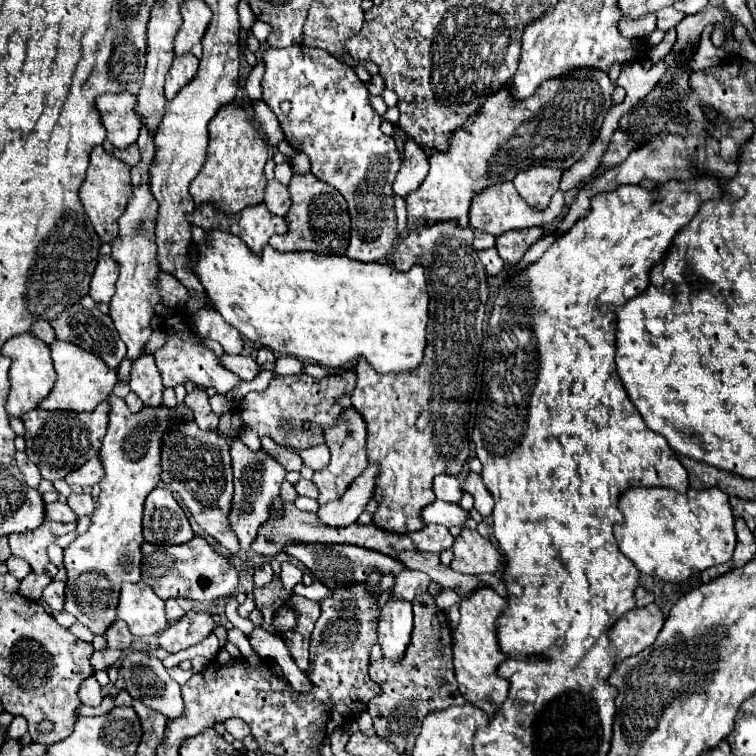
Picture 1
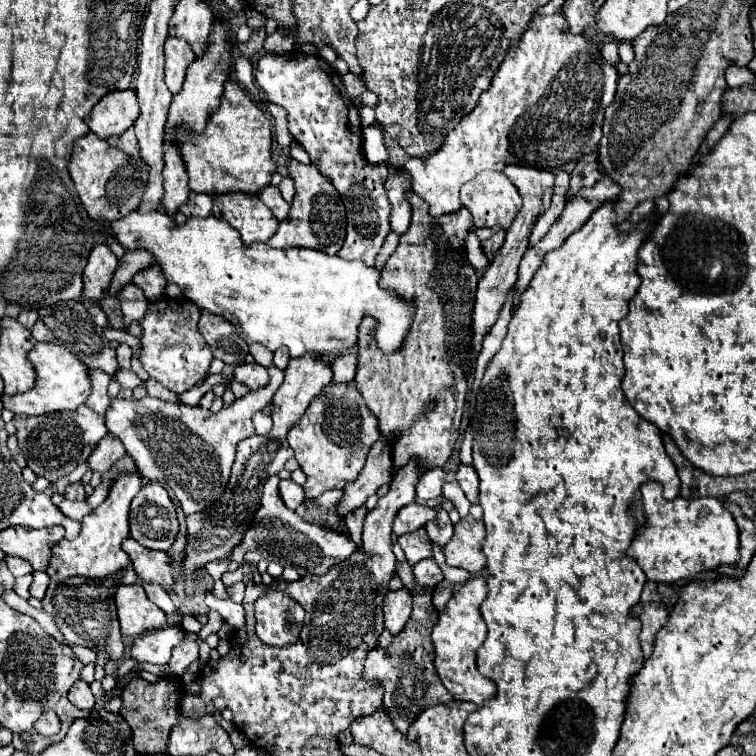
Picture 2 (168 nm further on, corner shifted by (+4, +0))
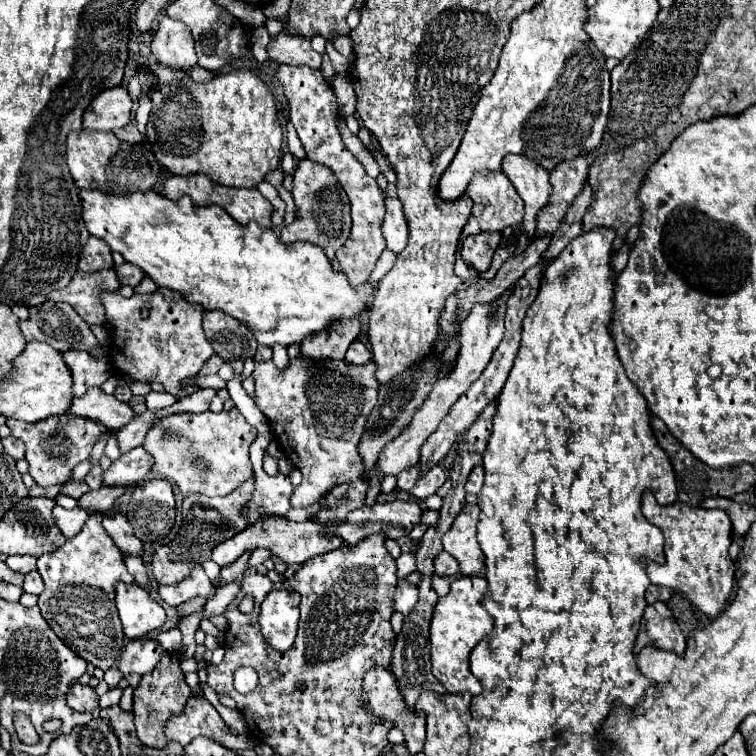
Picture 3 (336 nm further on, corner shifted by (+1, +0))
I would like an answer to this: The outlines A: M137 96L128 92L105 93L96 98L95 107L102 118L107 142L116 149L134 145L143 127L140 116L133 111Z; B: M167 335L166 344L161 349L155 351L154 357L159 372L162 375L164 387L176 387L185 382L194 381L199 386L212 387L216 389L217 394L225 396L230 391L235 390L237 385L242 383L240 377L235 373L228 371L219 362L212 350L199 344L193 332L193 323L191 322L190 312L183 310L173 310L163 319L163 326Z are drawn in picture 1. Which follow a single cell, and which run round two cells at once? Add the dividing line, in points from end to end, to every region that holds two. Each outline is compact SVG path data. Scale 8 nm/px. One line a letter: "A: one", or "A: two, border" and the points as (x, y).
A: one
B: one

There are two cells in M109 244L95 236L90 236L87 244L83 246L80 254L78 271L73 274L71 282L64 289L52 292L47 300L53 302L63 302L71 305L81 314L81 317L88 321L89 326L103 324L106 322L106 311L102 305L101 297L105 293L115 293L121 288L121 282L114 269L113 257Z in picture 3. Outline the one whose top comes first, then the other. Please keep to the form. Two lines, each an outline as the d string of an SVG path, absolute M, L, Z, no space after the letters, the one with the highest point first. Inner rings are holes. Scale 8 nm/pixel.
M90 236L80 254L78 270L84 273L96 273L103 269L114 268L109 244L95 236Z
M114 268L103 269L96 273L76 271L71 282L64 289L52 292L47 300L71 305L88 321L89 326L106 322L106 311L101 297L105 293L115 293L121 282Z

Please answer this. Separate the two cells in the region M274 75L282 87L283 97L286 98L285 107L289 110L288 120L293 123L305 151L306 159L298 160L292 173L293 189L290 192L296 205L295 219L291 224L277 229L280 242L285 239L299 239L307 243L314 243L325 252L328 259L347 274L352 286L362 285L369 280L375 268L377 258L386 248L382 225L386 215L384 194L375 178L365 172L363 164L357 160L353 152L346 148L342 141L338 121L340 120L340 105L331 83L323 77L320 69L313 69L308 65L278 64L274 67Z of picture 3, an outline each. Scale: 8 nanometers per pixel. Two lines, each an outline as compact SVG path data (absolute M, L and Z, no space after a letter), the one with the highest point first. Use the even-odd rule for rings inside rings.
M278 64L273 72L282 87L283 97L286 98L285 107L290 113L288 120L293 123L307 158L328 167L349 198L352 227L349 239L336 251L337 267L347 274L352 286L362 285L369 280L377 258L386 248L382 232L386 215L383 191L379 189L376 179L365 172L363 164L342 141L338 128L340 105L337 104L332 84L323 77L320 69L313 69L308 65Z
M308 158L298 160L292 175L294 180L290 193L296 205L296 214L291 224L277 229L279 240L283 244L285 239L314 243L325 252L334 265L337 265L336 251L349 239L352 227L349 198L341 184L336 181L335 175L321 163L315 163Z

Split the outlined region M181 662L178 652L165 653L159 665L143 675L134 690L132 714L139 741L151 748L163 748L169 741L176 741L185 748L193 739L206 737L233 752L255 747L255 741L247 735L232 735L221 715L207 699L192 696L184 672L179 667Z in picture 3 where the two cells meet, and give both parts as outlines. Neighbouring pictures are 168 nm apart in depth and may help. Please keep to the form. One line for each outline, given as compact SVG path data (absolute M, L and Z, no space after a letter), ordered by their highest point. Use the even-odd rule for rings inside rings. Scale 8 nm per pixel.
M178 652L165 653L159 665L143 675L139 686L134 690L132 714L136 734L139 741L147 747L163 748L169 743L169 739L164 735L166 723L170 718L181 715L187 700L192 697L191 689L185 682L184 672L179 667L181 662Z
M203 696L190 697L183 713L166 723L164 735L184 748L197 737L209 738L233 752L255 747L255 741L247 735L232 735L221 715Z

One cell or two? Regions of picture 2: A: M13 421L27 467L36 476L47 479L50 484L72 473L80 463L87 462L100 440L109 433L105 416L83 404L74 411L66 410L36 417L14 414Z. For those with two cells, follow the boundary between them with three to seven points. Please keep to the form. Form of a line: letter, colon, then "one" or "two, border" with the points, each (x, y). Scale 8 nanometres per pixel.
A: one

